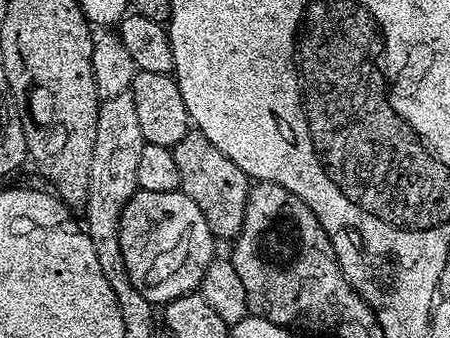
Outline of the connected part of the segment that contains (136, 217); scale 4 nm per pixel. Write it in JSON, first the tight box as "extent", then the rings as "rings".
{"extent":[120,190,217,306],"rings":[[[137,190],[120,219],[120,245],[130,282],[154,306],[163,306],[187,292],[197,291],[217,255],[210,226],[185,192],[154,194]]]}

